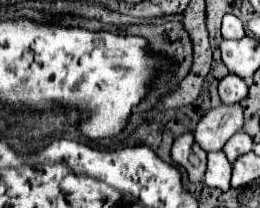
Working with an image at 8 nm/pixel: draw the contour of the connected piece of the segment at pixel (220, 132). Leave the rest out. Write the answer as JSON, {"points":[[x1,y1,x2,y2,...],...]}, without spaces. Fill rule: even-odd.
{"points":[[218,105,210,109,196,125,194,137,204,151,220,151,226,141,244,125,244,111,236,105]]}

